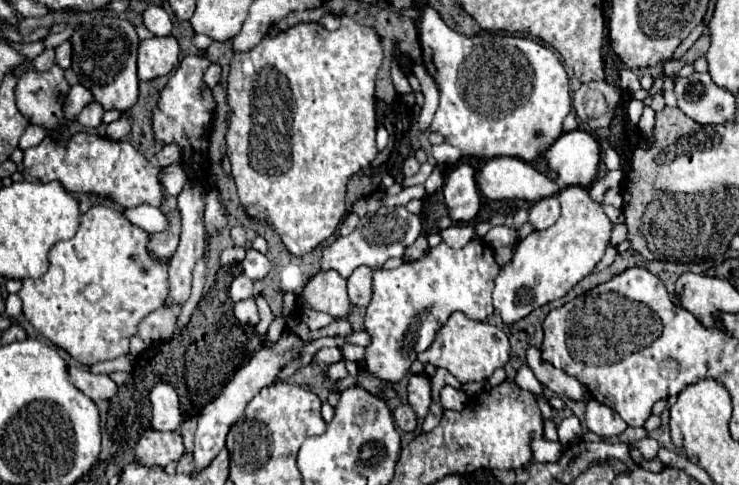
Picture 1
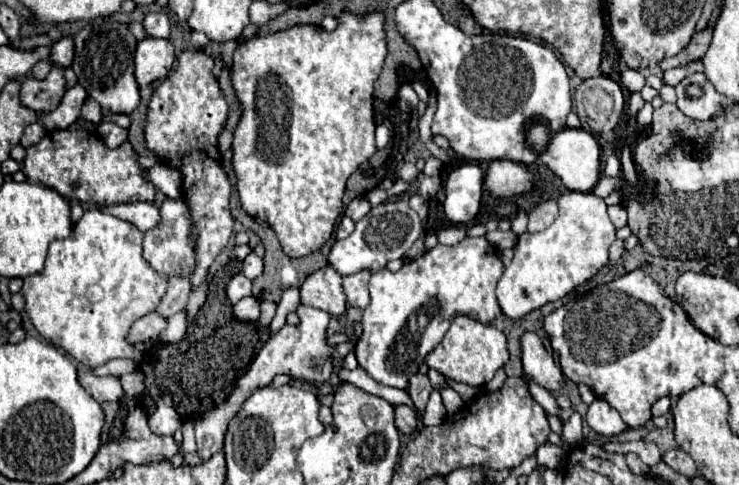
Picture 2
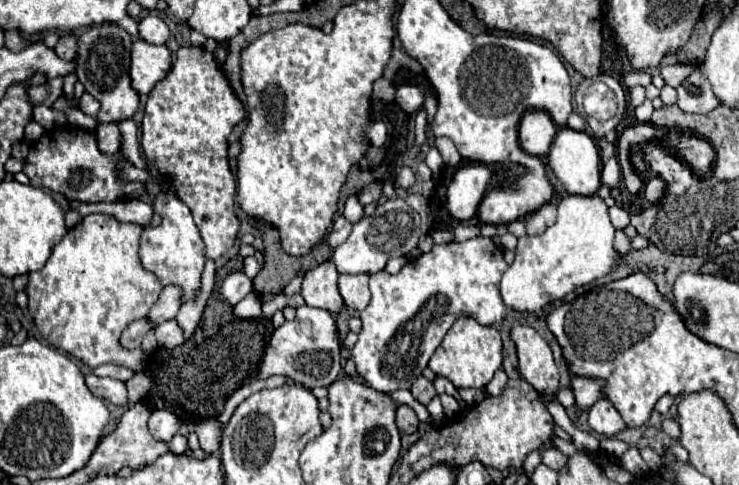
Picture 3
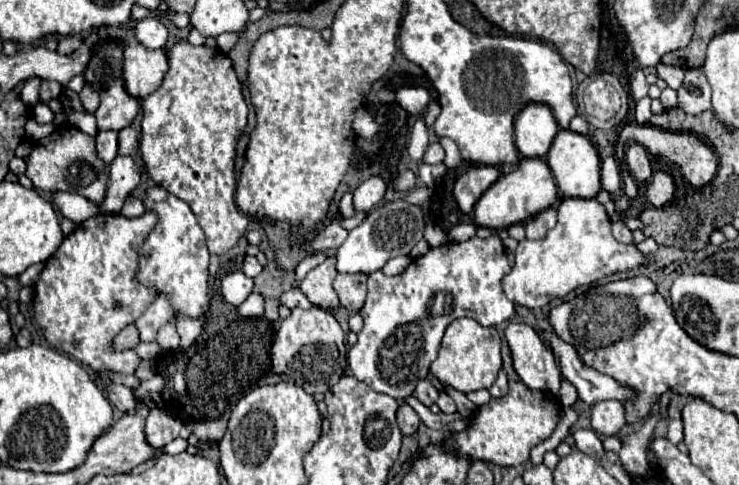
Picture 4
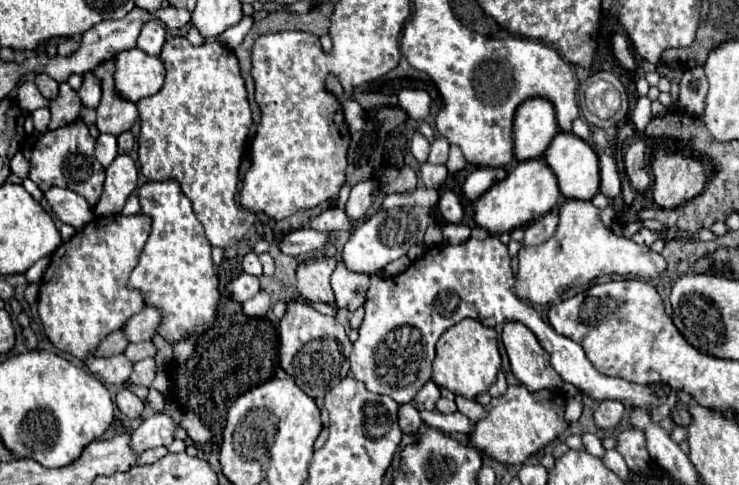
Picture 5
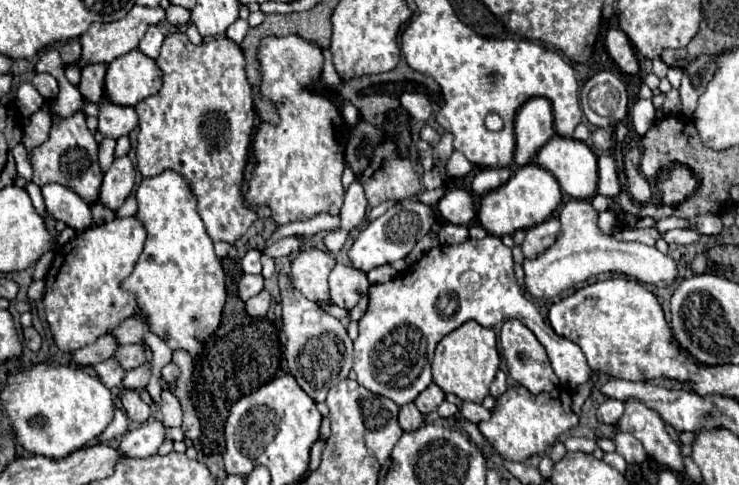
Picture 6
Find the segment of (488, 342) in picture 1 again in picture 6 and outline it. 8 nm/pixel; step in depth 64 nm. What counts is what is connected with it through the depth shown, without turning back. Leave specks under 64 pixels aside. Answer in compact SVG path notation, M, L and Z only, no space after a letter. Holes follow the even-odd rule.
M470 320L446 334L438 346L436 346L436 356L432 360L432 374L434 382L446 392L454 394L460 400L470 400L470 402L482 402L488 396L488 386L496 378L500 366L500 354L496 346L496 334L492 328L484 328L478 322Z

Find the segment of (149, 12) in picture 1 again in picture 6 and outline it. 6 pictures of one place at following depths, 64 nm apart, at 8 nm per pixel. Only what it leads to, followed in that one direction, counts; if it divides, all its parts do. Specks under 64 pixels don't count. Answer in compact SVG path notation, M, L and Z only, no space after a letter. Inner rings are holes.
M150 26L150 28L146 30L146 34L144 34L144 38L140 40L138 50L144 52L146 56L150 56L150 58L158 58L162 42L164 42L164 34L162 34L160 26Z

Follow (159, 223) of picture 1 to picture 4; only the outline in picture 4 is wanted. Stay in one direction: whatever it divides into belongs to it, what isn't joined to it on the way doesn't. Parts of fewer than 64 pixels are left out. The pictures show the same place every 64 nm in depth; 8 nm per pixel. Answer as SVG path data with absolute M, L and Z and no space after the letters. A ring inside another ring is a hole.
M56 192L54 204L66 218L70 218L76 224L80 224L86 218L96 216L100 212L100 208L94 202L88 202L84 196L72 194L72 192ZM134 196L126 198L124 208L122 208L122 216L124 216L124 218L140 218L140 216L144 216L146 212L148 212L148 210L146 210L146 206L142 204L142 200L138 200L138 198L134 198Z

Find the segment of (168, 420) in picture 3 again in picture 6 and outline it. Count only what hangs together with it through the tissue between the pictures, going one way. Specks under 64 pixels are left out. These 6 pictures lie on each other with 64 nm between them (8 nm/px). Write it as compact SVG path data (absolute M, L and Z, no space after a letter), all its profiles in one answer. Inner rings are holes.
M148 418L148 422L140 424L136 430L130 430L122 442L120 450L128 458L148 458L158 452L162 442L166 440L166 426L156 418Z

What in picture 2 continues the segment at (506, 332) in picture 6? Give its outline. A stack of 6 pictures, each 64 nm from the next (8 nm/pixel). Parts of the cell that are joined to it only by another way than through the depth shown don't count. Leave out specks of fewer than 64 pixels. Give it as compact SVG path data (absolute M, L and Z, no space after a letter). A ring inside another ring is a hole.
M532 332L522 336L522 364L524 374L528 374L536 384L544 386L550 392L558 392L564 386L564 374L554 364L552 354L546 352L540 338Z

